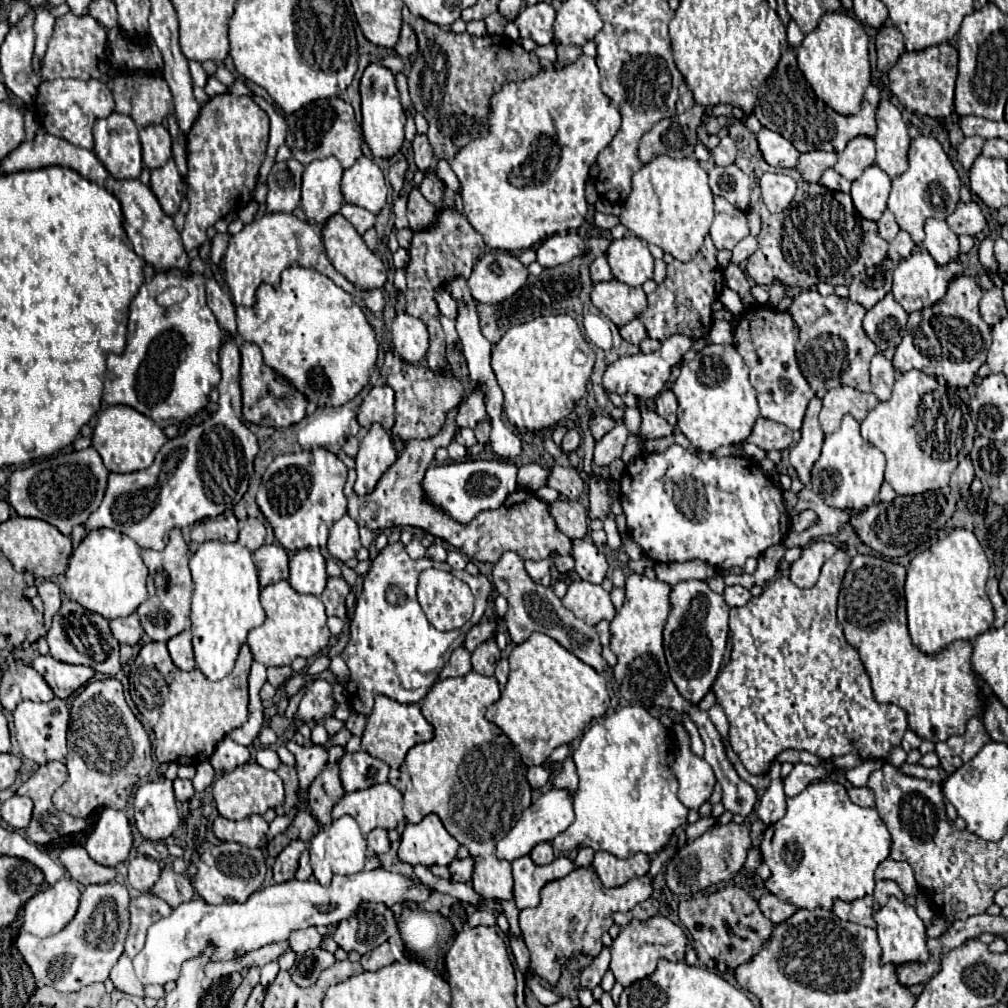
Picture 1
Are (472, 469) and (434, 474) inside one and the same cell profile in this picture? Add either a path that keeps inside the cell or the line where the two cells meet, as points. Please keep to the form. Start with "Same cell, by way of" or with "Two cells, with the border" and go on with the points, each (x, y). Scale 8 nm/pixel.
Same cell, by way of (453, 476)

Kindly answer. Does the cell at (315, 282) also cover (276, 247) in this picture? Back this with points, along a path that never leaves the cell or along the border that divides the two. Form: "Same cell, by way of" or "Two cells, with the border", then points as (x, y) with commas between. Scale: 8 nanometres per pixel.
Two cells, with the border (279, 287), (284, 270), (306, 267), (317, 270), (320, 274), (325, 274), (342, 288)

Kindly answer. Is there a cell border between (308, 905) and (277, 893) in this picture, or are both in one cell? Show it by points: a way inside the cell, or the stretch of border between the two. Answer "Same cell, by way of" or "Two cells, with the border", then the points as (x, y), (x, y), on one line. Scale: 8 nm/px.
Same cell, by way of (294, 899)

